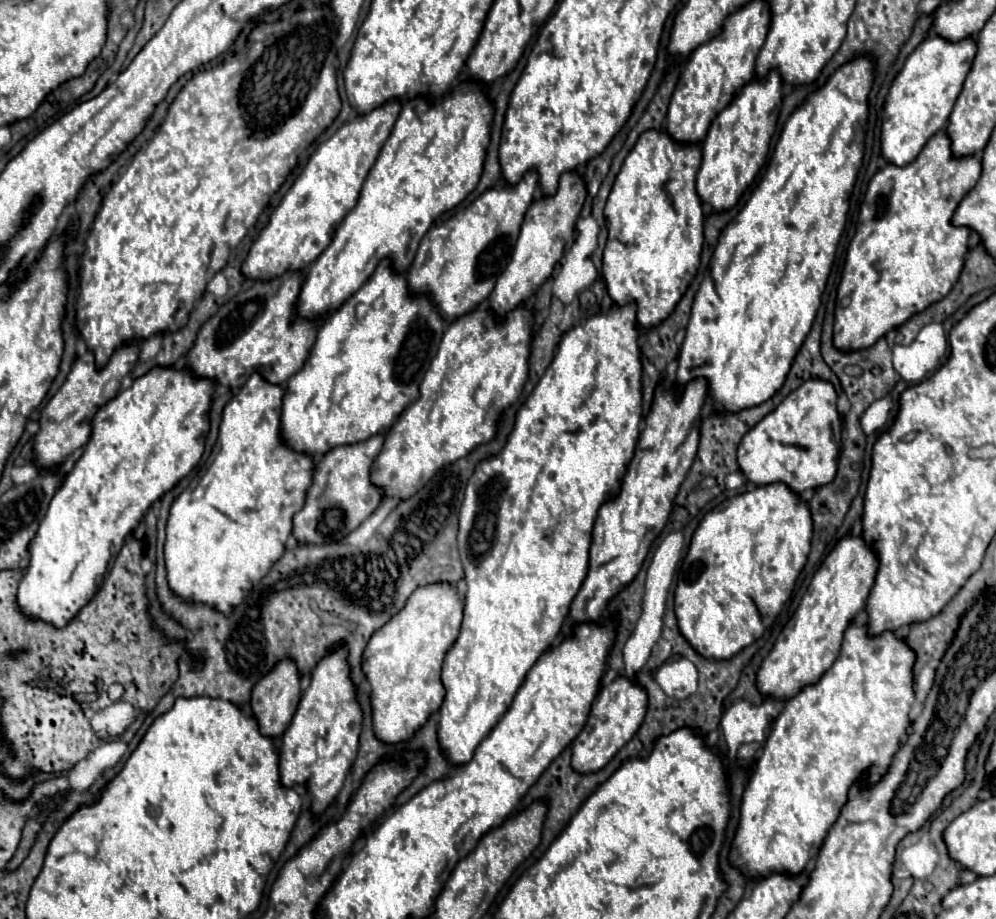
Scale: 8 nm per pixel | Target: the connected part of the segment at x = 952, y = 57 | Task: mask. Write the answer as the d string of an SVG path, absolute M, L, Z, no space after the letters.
M940 36L926 38L904 62L902 70L894 78L886 104L880 132L882 158L894 166L910 164L924 144L946 126L954 102L962 90L962 80L970 72L970 60L974 60L974 40L948 42Z

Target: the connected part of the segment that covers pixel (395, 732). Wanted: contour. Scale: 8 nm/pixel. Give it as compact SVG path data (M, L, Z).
M430 584L424 588L418 588L410 600L406 602L406 608L390 620L390 624L384 624L374 636L370 638L364 654L362 654L362 672L370 684L370 704L372 704L372 728L374 736L384 744L400 744L412 740L412 736L424 726L424 722L438 712L442 700L444 700L444 688L440 680L442 660L446 652L452 648L454 640L458 638L462 622L462 602L458 598L458 592L450 584Z

